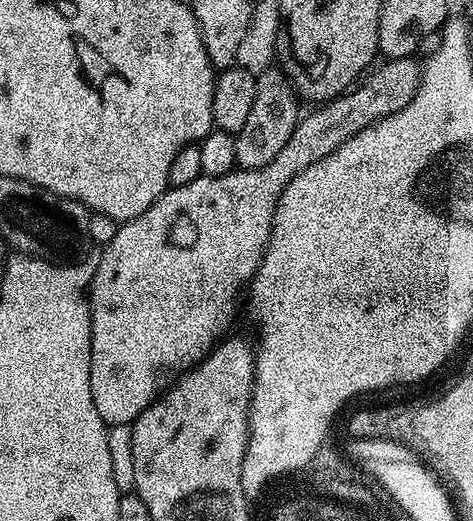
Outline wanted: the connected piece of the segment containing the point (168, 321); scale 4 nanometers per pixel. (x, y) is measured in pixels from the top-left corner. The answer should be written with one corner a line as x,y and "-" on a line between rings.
414,57
386,59
382,63
383,66
379,67
371,76
369,74
359,85
344,94
340,94
338,98
322,103
319,107
312,109
315,111
308,115
306,113
303,117
300,117
298,124
295,125
293,136
289,136
289,141
285,143
285,148
281,148
281,152
277,152
277,156
273,160
269,160
269,164
265,164
256,170
236,168
231,173
220,178
204,176
193,180
193,184
168,188
163,191
163,195
144,214
136,218
130,218
128,222
120,225
117,236
113,236
113,240
109,240
109,244
102,247
100,254
103,255
100,256
99,262
97,261
95,274
91,277
91,285
89,287
89,305
91,307
89,384
93,392
93,404
97,408
101,420
106,422
108,427
134,423
135,419
141,416
141,412
148,410
155,403
156,398
170,390
183,377
186,371
203,361
211,353
216,343
228,333
226,330
230,328
231,321
235,318
235,309
239,306
239,293
242,290
244,293
248,289
250,280
257,272
257,268
263,259
265,248
269,244
275,209
279,203
281,192
287,187
289,180
293,180
293,176
305,172
305,168
317,164
317,160
329,156
329,152
341,148
341,144
345,144
345,140
357,136
357,132
369,128
377,120
384,119
385,116
399,112
401,108
405,108
405,105
409,104
419,90
422,69
420,63
415,61

